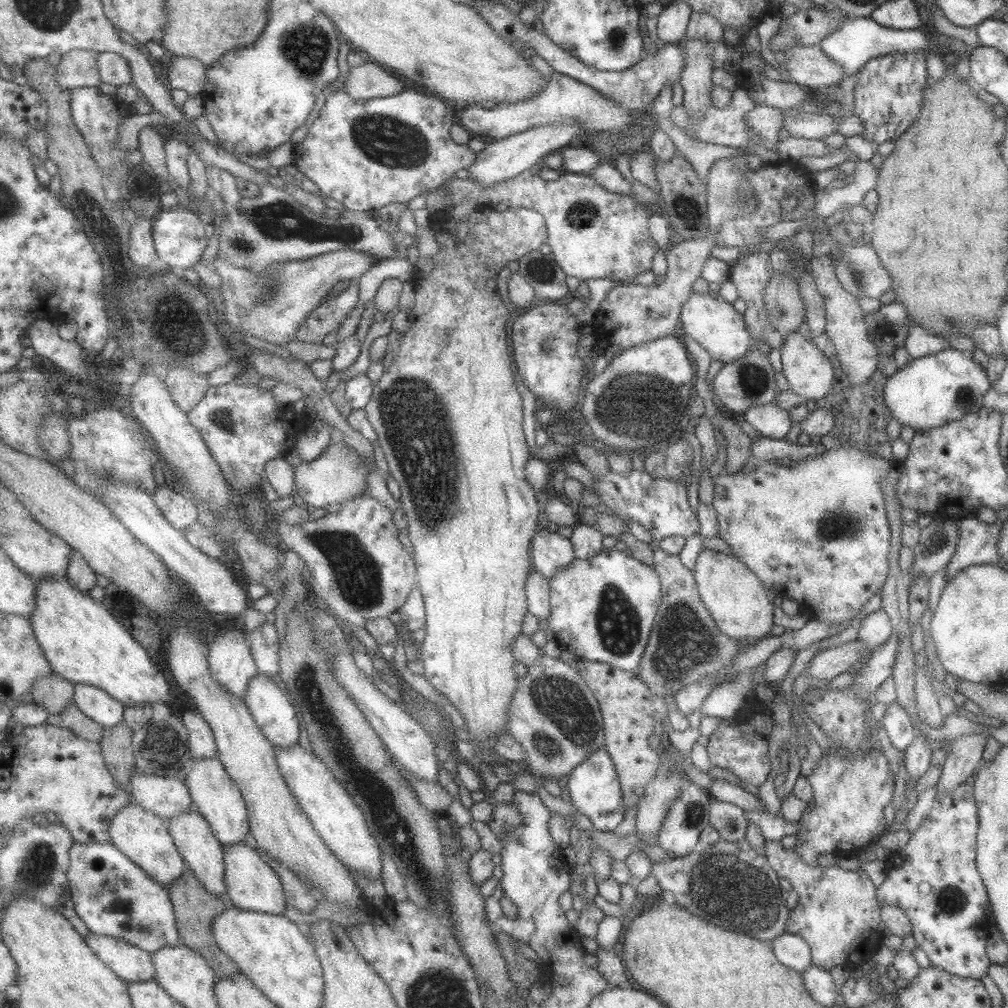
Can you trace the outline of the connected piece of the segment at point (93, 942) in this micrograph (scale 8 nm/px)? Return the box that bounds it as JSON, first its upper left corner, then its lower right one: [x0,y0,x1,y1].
[87,932,158,984]

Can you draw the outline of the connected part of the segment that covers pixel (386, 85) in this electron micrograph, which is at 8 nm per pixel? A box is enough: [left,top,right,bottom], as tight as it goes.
[347,60,405,100]

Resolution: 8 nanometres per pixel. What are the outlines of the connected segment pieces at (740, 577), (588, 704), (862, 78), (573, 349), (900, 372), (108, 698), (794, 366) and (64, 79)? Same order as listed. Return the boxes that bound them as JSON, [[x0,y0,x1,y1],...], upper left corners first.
[[693,548,775,641],[510,656,606,784],[854,52,927,144],[512,302,588,412],[884,348,991,431],[75,684,128,728],[781,330,836,399],[58,50,103,90]]

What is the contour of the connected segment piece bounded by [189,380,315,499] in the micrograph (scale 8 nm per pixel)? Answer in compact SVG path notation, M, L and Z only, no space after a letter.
M235 380L227 385L212 387L204 400L189 415L192 422L203 432L204 439L208 442L216 459L220 461L228 482L239 499L260 491L268 463L295 448L300 434L306 432L308 426L315 420L306 412L297 412L292 406L280 407L276 403L276 395L272 389L264 391L259 383L250 385L245 380Z

